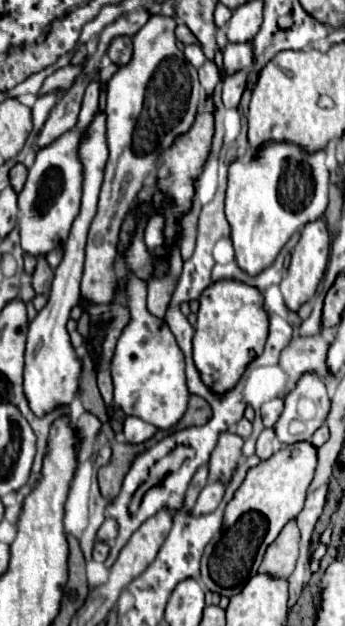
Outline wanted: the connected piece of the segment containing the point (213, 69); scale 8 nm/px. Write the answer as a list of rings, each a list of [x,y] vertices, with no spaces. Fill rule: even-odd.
[[[206,61],[206,63],[198,69],[198,73],[200,73],[200,85],[202,85],[204,93],[212,93],[214,87],[218,85],[218,81],[220,81],[216,63],[214,63],[214,61]]]

